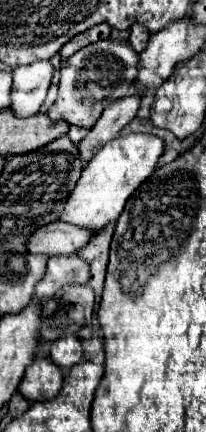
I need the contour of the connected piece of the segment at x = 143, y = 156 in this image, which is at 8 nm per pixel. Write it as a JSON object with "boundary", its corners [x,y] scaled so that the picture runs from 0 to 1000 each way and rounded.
{"boundary":[[[631,308],[515,331],[408,387],[369,438],[350,438],[350,456],[330,456],[330,475],[311,475],[311,493],[291,493],[291,512],[379,521],[398,530],[447,530],[447,539],[476,539],[534,512],[563,512],[621,456],[757,391],[786,350],[786,322],[709,308]]]}

